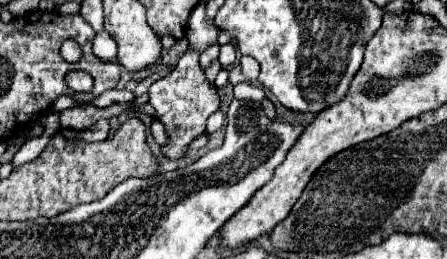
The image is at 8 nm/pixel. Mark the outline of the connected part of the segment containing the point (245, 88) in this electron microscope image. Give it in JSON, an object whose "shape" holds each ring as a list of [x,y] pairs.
{"shape":[[[237,84],[235,86],[235,96],[237,98],[243,98],[243,100],[263,100],[265,98],[265,90],[261,86],[253,86],[253,84]]]}

